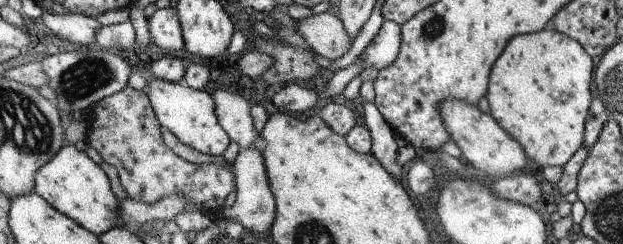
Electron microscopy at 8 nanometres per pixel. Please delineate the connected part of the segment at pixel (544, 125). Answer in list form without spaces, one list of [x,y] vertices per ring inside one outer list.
[[[548,26],[533,35],[517,35],[495,61],[486,94],[491,116],[523,147],[525,155],[539,167],[564,167],[582,147],[585,123],[592,103],[591,81],[596,60],[571,37]]]

